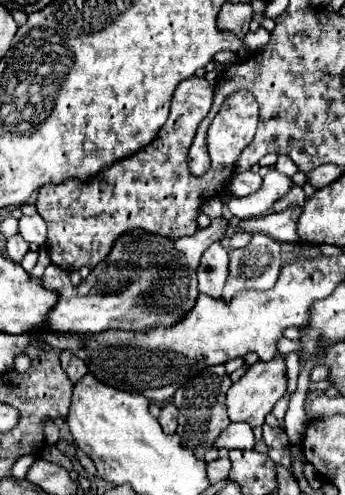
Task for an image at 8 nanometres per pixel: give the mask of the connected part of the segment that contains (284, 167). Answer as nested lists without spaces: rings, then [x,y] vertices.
[[[278,155],[278,161],[276,161],[276,171],[280,171],[280,173],[284,173],[286,177],[292,177],[296,171],[298,171],[298,167],[296,167],[296,163],[292,161],[292,159],[288,159],[286,155]]]

